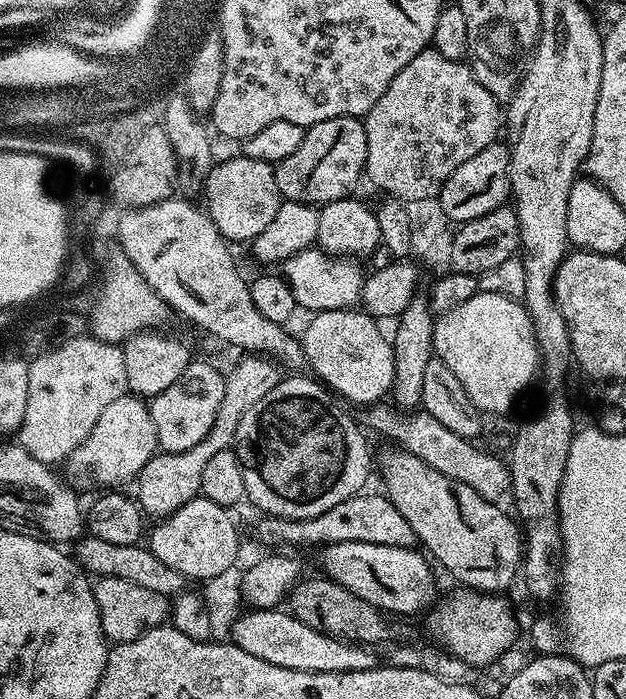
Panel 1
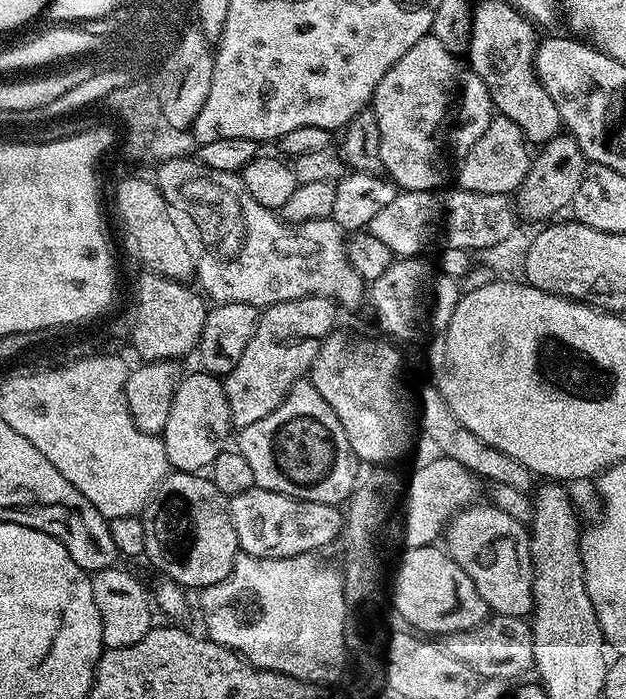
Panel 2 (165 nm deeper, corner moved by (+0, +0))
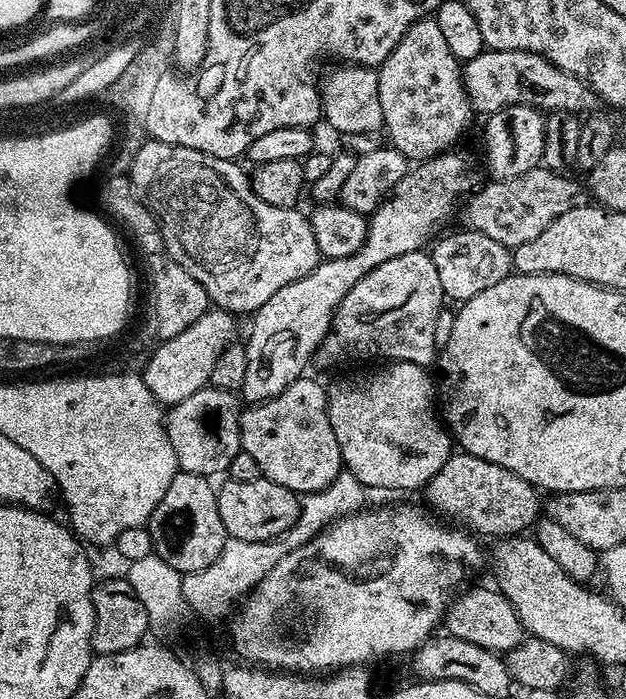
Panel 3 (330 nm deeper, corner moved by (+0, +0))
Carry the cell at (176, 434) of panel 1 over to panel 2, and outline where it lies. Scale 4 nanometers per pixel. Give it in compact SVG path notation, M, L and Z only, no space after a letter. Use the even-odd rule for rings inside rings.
M203 370L195 371L181 379L174 402L170 402L170 418L166 418L162 439L168 463L175 471L200 474L211 469L214 458L225 451L227 444L224 443L234 429L223 379Z

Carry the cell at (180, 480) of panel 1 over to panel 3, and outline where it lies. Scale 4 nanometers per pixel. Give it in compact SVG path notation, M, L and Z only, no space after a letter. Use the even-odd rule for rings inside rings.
M457 146L447 152L439 152L429 160L419 161L398 181L391 196L381 202L376 207L376 211L371 213L364 245L356 253L337 260L321 259L314 270L282 286L278 294L270 298L270 302L266 302L256 311L251 317L252 329L249 330L248 340L246 339L244 344L246 376L242 378L242 386L238 390L242 400L244 395L245 405L262 404L265 400L282 394L282 390L286 390L286 386L290 386L295 380L301 379L305 375L304 367L311 362L312 355L315 357L319 353L320 345L328 337L328 331L332 328L332 316L354 286L354 282L366 278L366 274L370 274L370 270L374 270L382 262L390 262L390 258L398 258L398 254L421 251L441 231L439 228L443 226L444 219L451 214L452 207L456 203L457 207L461 201L471 196L485 183L486 172L482 167L481 157L477 153L476 157L470 149L464 147Z

